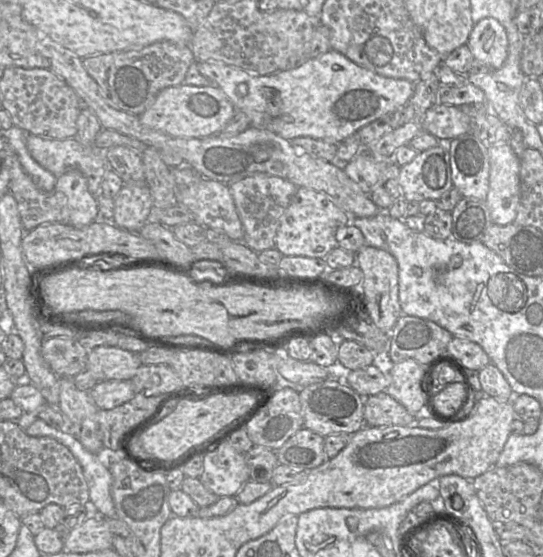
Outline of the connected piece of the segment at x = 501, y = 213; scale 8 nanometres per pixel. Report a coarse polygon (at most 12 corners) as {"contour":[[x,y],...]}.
{"contour":[[509,143],[489,145],[486,204],[492,223],[514,222],[521,160]]}

